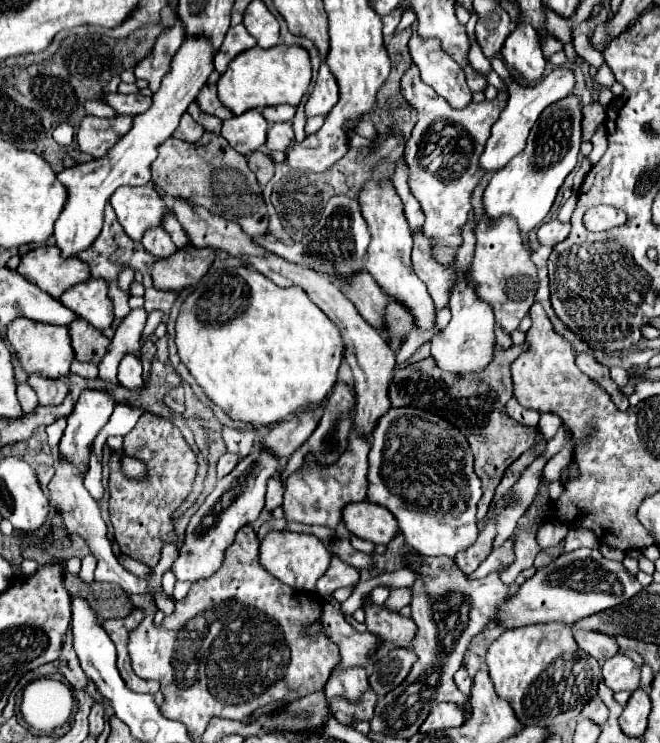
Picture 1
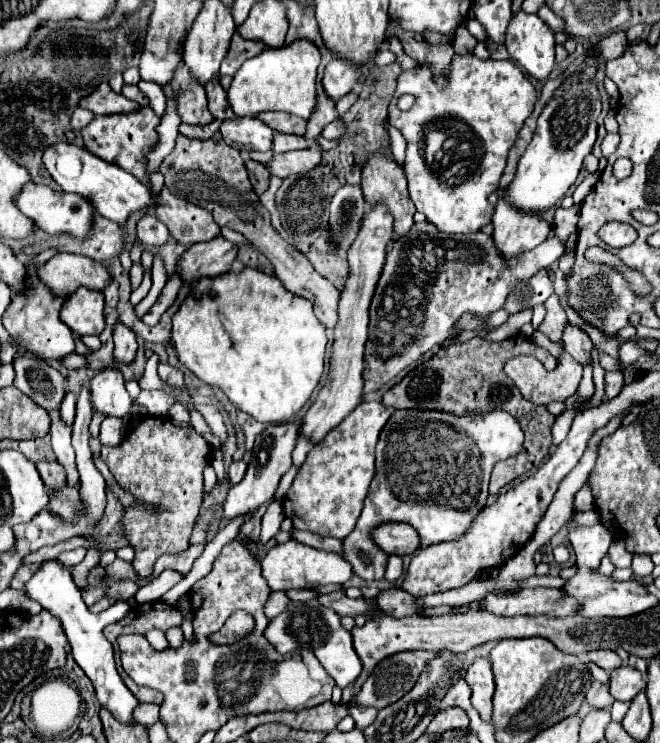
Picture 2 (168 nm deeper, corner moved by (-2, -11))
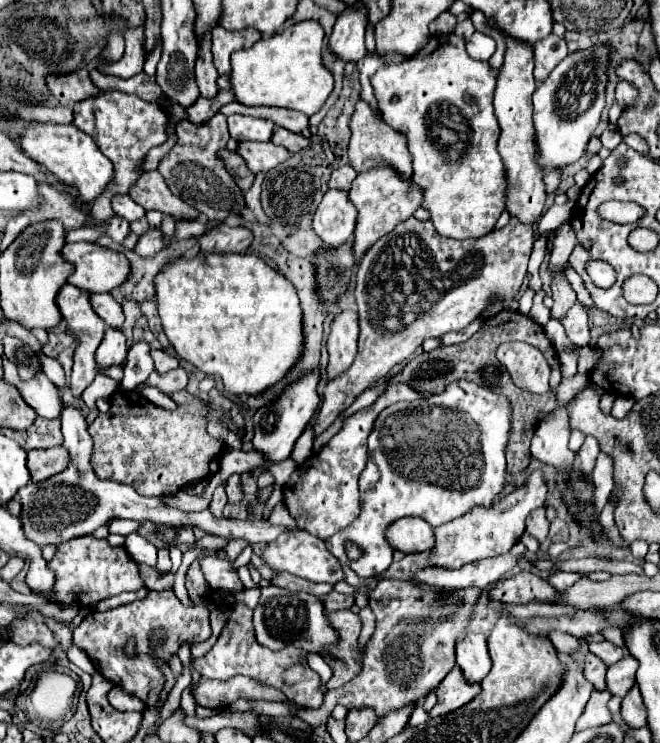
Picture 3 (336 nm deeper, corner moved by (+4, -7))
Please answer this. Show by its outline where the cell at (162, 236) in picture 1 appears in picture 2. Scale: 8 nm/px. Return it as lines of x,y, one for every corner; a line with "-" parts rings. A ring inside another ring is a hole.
147,214
137,222
137,240
145,248
161,248
169,242
169,238
171,236
167,232
167,226
163,226
161,220
155,218
153,214

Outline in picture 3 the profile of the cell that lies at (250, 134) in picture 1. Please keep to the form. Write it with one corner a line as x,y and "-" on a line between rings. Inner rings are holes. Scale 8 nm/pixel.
229,116
229,134
241,142
241,140
257,140
257,142
269,142
273,136
275,124
271,120
263,118
251,118
251,116

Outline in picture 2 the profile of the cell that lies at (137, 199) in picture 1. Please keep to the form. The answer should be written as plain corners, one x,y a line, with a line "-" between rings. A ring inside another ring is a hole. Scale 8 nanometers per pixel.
59,142
53,144
45,150
43,154
43,164
49,170
49,174
53,176
53,180
65,190
65,192
79,192
81,196
91,196
91,202
95,204
97,214
117,222
119,226
125,226
129,216
137,210
145,210
149,212
149,208
155,206
155,202
151,200
151,192
145,184
141,184
133,174
125,172
123,168
115,166
115,164
107,164
105,160
99,160
97,156
93,156
91,152
87,152
85,148
79,148
75,144
67,144
67,142

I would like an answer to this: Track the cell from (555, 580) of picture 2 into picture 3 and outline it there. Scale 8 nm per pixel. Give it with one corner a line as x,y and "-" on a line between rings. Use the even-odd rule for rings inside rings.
559,572
549,578
549,584
553,584
557,590
565,590
565,588
573,586
577,580
579,580
579,574
575,574
575,572

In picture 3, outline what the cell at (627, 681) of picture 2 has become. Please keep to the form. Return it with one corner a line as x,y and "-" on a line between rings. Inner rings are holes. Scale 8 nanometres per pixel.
625,656
617,664
609,666
609,670
607,670
607,690
613,696
623,698
629,692
629,688
635,684
637,666
639,666
639,662
633,656

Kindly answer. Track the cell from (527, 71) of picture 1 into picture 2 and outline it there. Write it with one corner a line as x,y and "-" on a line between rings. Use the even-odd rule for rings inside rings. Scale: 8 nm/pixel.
519,12
511,18
505,40
511,58
535,80
547,80
555,66
553,32
535,14

